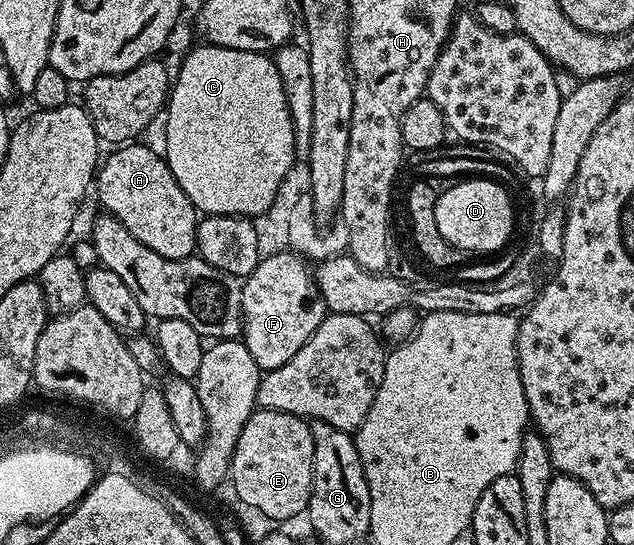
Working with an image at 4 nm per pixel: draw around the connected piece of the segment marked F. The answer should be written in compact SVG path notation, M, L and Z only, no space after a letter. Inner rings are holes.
M285 251L267 260L266 257L259 259L256 270L245 277L242 285L244 348L262 370L287 363L317 331L328 313L315 273L306 269L307 261L293 251Z

